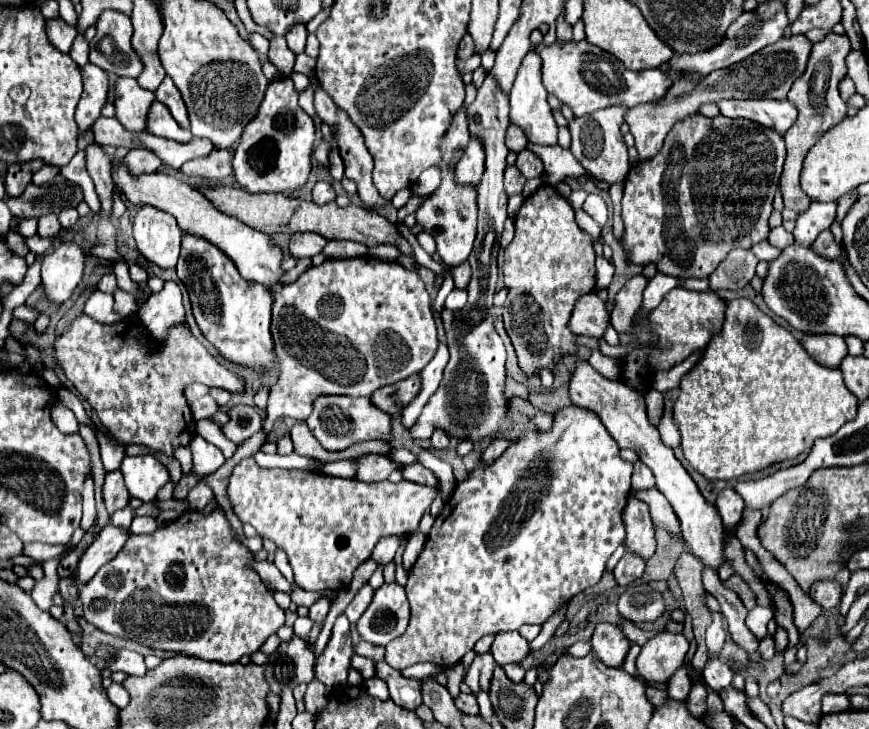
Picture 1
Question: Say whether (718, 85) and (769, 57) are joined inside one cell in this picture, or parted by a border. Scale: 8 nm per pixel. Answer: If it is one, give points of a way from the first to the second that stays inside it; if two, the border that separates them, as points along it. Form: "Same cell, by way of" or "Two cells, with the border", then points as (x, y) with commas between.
Same cell, by way of (748, 78)

